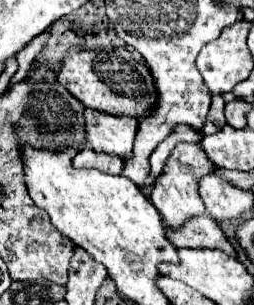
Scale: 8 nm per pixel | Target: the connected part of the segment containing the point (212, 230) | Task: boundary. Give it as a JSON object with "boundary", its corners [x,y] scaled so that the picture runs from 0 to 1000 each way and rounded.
{"boundary":[[[823,705],[783,711],[776,725],[736,725],[705,757],[657,751],[665,790],[689,810],[744,810],[744,816],[862,816],[902,843],[933,849],[925,810],[902,797],[886,764],[870,757],[862,731],[839,725]]]}

